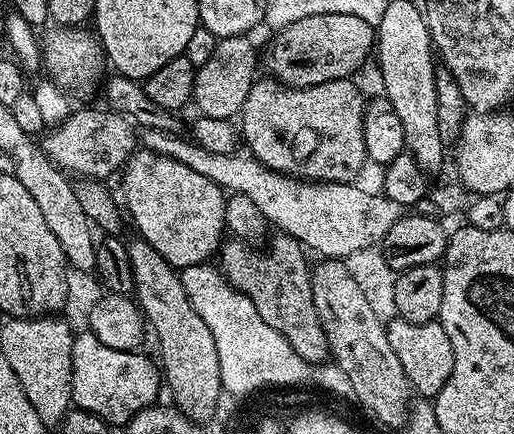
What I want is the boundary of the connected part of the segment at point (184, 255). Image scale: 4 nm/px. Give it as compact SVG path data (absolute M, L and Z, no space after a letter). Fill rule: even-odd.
M146 150L134 151L123 169L124 176L123 208L137 227L136 235L163 254L172 268L180 270L206 263L209 255L220 249L227 232L224 218L227 196L221 186L175 158Z

